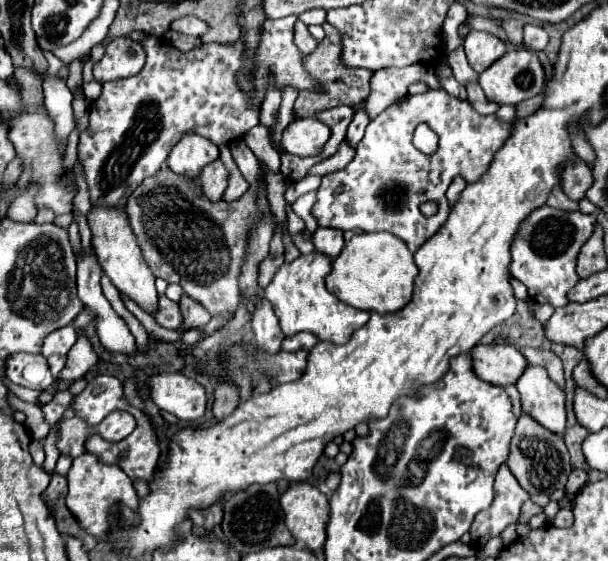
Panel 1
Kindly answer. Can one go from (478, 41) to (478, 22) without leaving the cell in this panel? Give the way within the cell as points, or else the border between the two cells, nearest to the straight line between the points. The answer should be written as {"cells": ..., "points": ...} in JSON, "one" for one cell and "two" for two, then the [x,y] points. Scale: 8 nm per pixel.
{"cells":"two","points":[[472,29],[486,31],[490,34],[493,34],[494,36],[497,36],[498,38],[500,38],[500,40],[505,42],[508,49]]}

